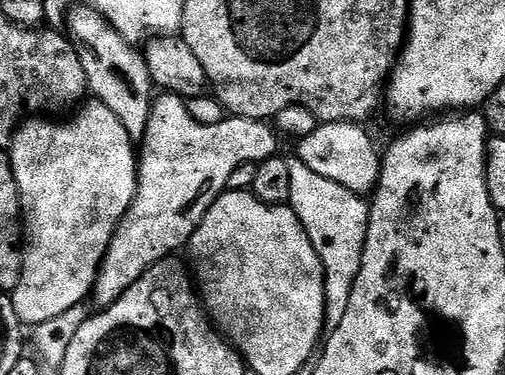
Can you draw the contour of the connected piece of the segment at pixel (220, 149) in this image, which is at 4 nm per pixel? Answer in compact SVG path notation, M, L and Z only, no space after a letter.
M160 92L152 100L149 123L143 133L141 152L137 157L139 182L135 201L123 217L123 222L117 227L95 280L93 301L99 304L98 308L104 310L110 307L117 299L121 299L121 295L125 295L129 287L133 287L133 283L137 283L137 279L141 279L145 270L151 269L159 261L166 261L172 255L178 254L175 252L190 242L193 231L201 223L205 211L209 211L212 203L227 189L229 175L233 175L237 167L276 156L278 140L280 141L280 138L276 130L267 121L228 116L221 123L212 125L197 123L197 119L189 115L187 101L184 98Z

